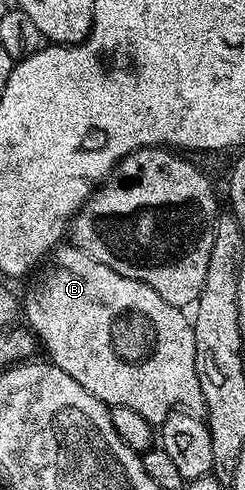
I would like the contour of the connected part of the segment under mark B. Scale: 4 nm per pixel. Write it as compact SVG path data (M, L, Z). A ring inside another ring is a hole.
M73 244L59 245L58 249L41 263L40 269L33 275L33 278L34 283L27 288L26 298L24 294L24 301L20 306L21 313L24 315L24 322L26 318L27 323L25 322L25 325L37 335L41 345L42 342L46 345L46 350L50 353L49 361L53 365L59 366L64 372L68 372L68 376L72 376L72 380L76 380L76 384L80 384L80 388L84 388L92 396L96 396L96 400L100 400L105 406L132 408L135 412L140 412L140 416L144 416L144 420L148 420L150 425L155 428L161 427L162 421L176 409L181 408L191 412L198 412L203 409L200 380L196 380L194 328L183 307L168 304L168 300L164 300L164 296L160 296L160 292L152 292L152 288L148 288L148 284L144 284L140 280L132 280L128 276L120 276L120 272L116 272L108 264L100 264L100 260L92 260L92 256L88 256Z

